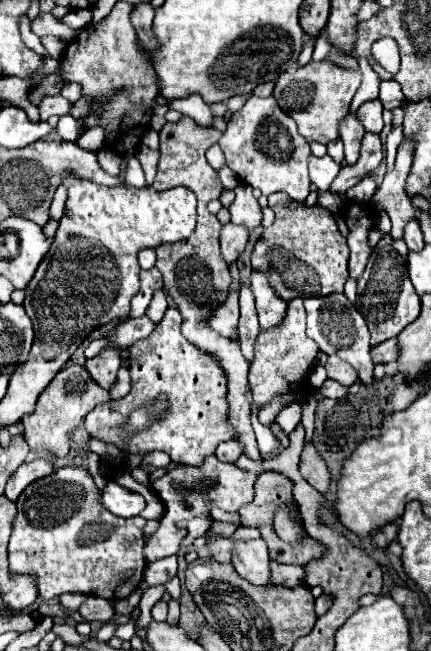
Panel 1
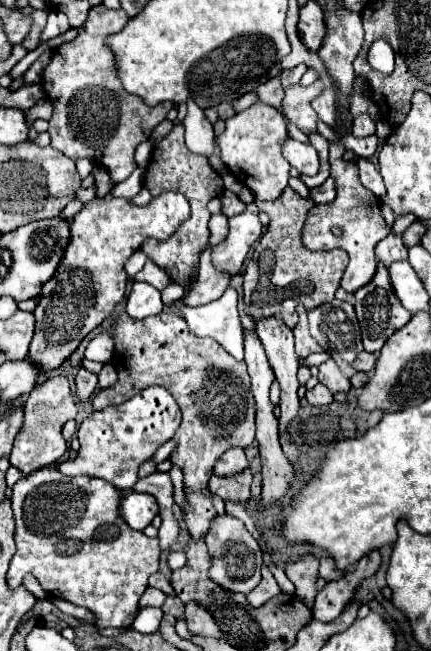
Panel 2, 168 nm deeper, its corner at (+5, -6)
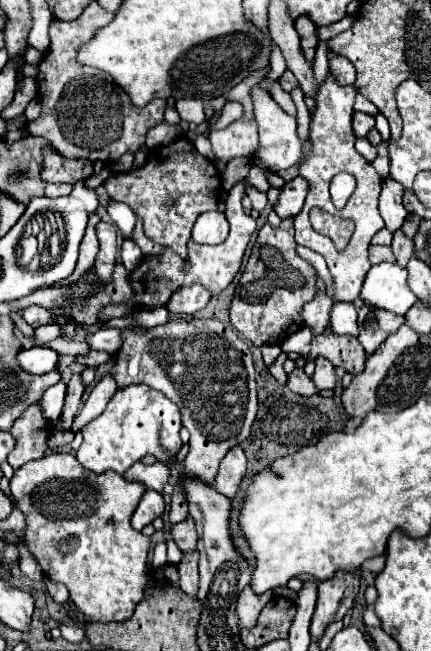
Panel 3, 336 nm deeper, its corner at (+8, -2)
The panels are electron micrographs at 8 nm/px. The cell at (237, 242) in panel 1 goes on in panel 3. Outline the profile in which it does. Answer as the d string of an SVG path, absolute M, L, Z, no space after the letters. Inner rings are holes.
M194 284L194 286L188 286L188 288L182 288L178 290L172 300L168 302L168 312L170 314L186 314L186 316L192 316L194 312L202 310L206 304L210 302L210 294L204 286L200 284Z

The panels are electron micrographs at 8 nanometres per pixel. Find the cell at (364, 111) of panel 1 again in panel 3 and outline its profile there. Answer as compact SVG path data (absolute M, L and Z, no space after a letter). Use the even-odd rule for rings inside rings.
M354 112L354 132L358 138L364 138L374 128L374 116L364 112Z

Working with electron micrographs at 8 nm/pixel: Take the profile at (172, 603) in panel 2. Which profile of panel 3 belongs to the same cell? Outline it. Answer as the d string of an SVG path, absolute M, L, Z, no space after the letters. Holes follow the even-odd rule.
M246 586L238 598L238 606L236 606L236 612L238 612L238 618L240 618L240 624L244 628L252 628L258 620L258 614L260 610L270 602L272 598L272 590L264 592L264 594L254 594L250 586Z

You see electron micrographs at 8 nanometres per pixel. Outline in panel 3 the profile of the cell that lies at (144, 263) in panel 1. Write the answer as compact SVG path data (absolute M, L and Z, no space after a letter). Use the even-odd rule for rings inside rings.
M124 240L122 242L122 248L120 248L120 258L122 258L122 264L128 270L132 270L132 268L136 268L140 264L142 252L140 252L140 248L132 240Z

